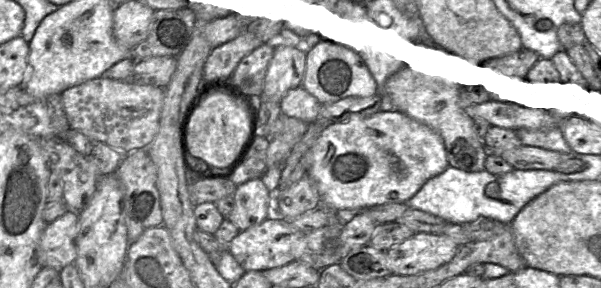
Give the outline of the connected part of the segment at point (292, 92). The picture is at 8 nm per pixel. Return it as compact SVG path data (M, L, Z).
M305 87L290 89L281 100L282 113L306 122L315 122L320 117L322 104Z

